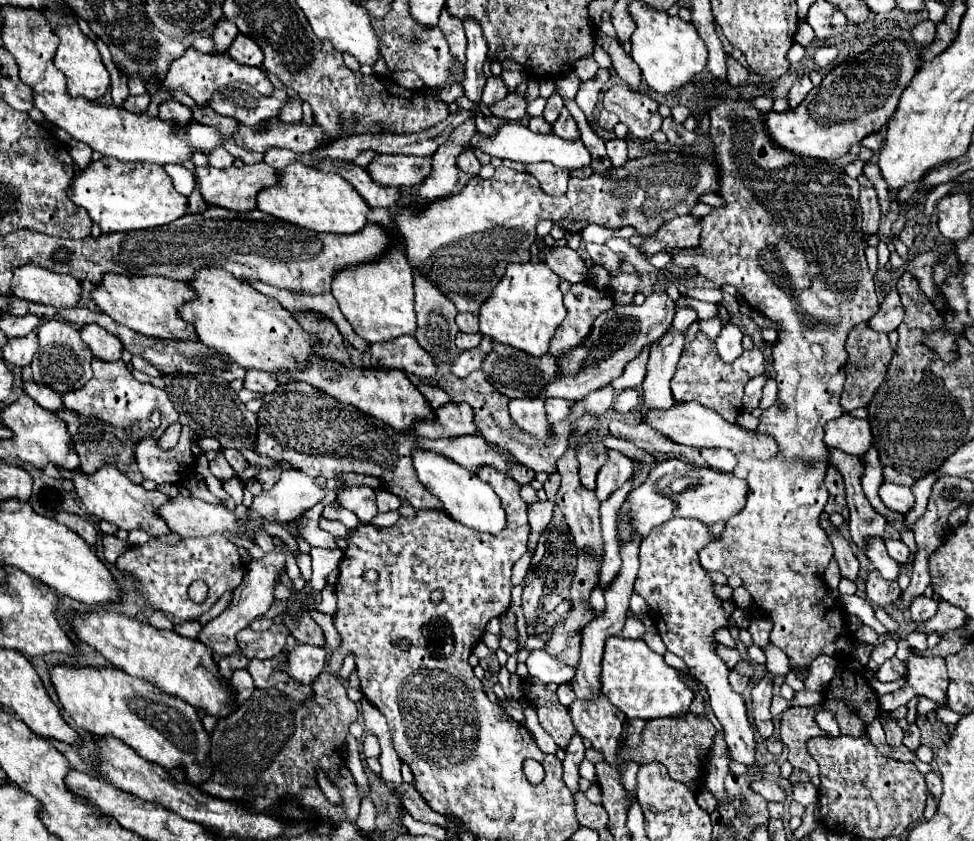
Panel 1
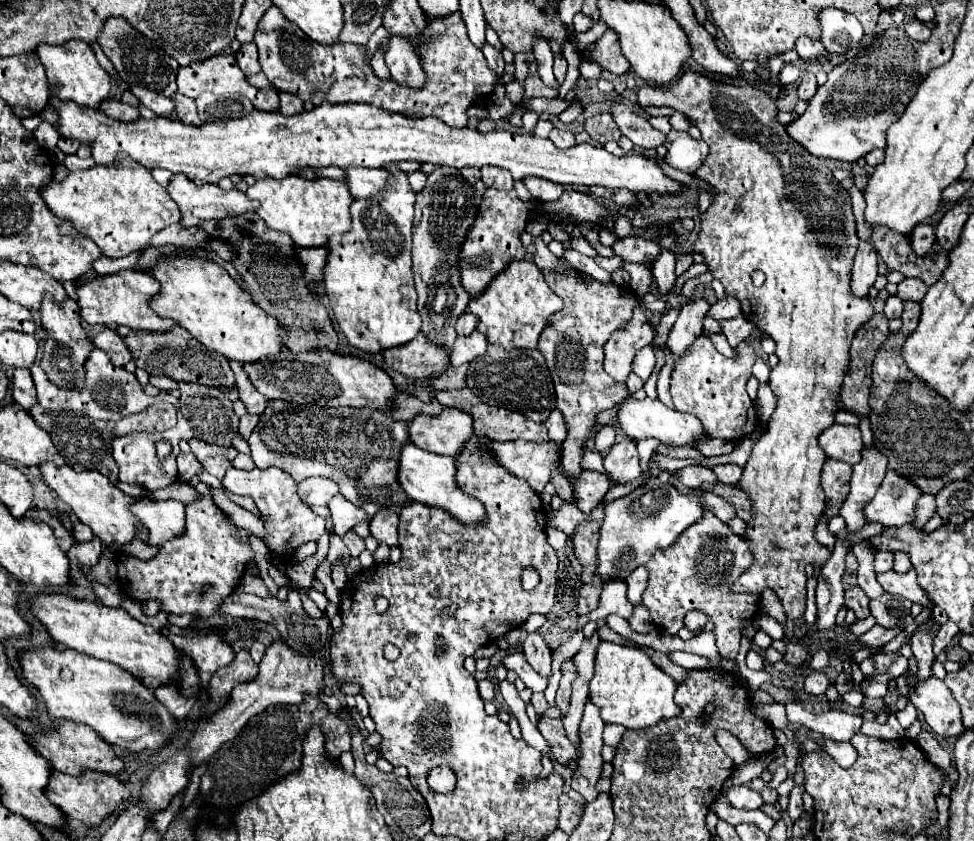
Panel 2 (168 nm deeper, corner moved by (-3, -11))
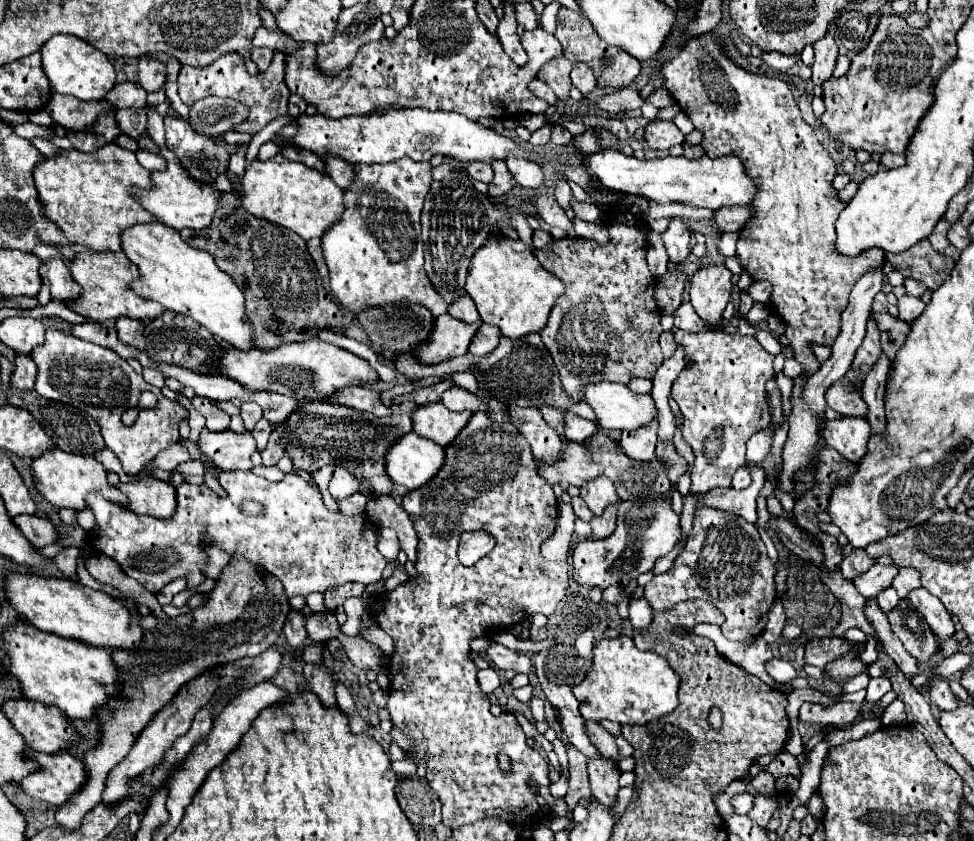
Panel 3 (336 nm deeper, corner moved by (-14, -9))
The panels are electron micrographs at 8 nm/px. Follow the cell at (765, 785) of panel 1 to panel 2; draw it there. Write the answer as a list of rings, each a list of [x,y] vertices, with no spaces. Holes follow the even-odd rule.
[[[732,787],[724,793],[728,801],[738,809],[760,809],[764,805],[764,799],[758,791],[752,791],[748,787]]]

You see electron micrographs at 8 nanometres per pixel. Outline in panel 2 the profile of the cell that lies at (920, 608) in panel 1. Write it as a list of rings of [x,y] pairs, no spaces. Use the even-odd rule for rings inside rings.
[[[930,619],[924,625],[920,625],[912,635],[910,645],[912,645],[912,653],[918,659],[918,681],[928,679],[932,675],[930,673],[930,667],[934,661],[932,645],[934,645],[934,637],[938,635],[938,631],[940,631],[940,623],[936,619]]]

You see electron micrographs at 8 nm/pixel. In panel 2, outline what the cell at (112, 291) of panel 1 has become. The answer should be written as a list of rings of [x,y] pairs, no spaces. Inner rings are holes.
[[[120,271],[114,275],[100,275],[94,281],[84,283],[76,289],[78,293],[78,305],[82,319],[90,325],[102,325],[102,327],[118,327],[126,325],[136,331],[152,331],[152,333],[166,333],[176,327],[172,319],[158,317],[150,301],[160,293],[160,283],[148,275],[148,273],[136,273],[136,271]]]

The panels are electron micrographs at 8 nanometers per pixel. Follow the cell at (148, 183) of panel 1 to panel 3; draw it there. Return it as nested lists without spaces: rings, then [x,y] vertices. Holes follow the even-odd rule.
[[[107,143],[93,153],[67,149],[55,157],[45,157],[45,161],[33,169],[33,179],[39,203],[43,205],[43,215],[63,231],[67,241],[85,245],[93,251],[121,251],[123,229],[157,221],[129,193],[129,187],[133,185],[151,187],[151,171],[137,163],[133,151],[123,149],[117,143]]]

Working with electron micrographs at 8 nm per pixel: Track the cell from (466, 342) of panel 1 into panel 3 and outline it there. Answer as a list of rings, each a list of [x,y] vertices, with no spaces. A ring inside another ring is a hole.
[[[485,323],[485,325],[475,333],[475,337],[473,337],[473,341],[471,341],[471,347],[469,347],[469,353],[471,353],[473,357],[481,359],[483,355],[491,353],[491,351],[499,345],[499,337],[501,337],[501,329]]]

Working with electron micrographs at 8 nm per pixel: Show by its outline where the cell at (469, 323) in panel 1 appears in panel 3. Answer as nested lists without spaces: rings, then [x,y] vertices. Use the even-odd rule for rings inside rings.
[[[461,295],[457,301],[453,301],[449,305],[449,315],[461,319],[461,321],[467,321],[467,323],[473,323],[479,319],[477,315],[477,309],[475,309],[475,303],[471,301],[469,295]]]

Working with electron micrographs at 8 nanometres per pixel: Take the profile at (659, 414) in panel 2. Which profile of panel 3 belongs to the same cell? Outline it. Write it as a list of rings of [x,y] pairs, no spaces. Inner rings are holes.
[[[591,383],[583,391],[583,401],[591,405],[603,429],[637,429],[657,417],[657,407],[649,393],[629,393],[627,385],[621,383]]]

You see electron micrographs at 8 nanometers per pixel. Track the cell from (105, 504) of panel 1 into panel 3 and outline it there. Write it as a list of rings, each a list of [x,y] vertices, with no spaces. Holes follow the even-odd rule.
[[[49,449],[41,457],[31,461],[31,471],[33,471],[33,481],[39,491],[39,495],[55,505],[55,507],[71,507],[71,509],[85,509],[87,503],[83,497],[87,493],[99,493],[107,501],[113,501],[117,505],[125,505],[123,493],[107,483],[107,473],[99,461],[95,461],[89,455],[75,455],[75,453],[65,453],[61,449]]]

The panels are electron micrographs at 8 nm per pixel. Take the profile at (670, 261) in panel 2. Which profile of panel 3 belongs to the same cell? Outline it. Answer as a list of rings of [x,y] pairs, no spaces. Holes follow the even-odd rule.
[[[671,217],[667,231],[661,235],[669,253],[669,261],[681,263],[689,255],[689,241],[691,241],[691,227],[681,217]]]

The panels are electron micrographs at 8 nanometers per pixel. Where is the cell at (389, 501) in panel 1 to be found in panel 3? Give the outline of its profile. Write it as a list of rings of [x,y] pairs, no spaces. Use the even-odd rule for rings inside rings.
[[[379,495],[375,501],[369,501],[367,511],[371,513],[371,519],[379,525],[379,529],[391,527],[397,531],[401,549],[407,553],[407,559],[415,563],[417,561],[417,533],[407,513],[403,513],[403,507],[397,505],[391,495]]]

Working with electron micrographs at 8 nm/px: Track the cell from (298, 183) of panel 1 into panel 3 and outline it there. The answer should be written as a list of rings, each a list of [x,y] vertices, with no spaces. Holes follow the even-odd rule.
[[[281,153],[269,161],[261,163],[255,159],[251,165],[247,165],[235,191],[239,193],[247,213],[287,227],[305,241],[321,237],[327,227],[339,221],[339,213],[343,213],[343,189],[339,185],[315,169],[285,159]]]

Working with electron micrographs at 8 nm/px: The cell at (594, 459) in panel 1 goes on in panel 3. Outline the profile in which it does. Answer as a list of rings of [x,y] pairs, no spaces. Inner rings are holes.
[[[597,477],[595,481],[587,481],[587,485],[581,487],[581,497],[591,509],[591,513],[597,517],[603,513],[607,505],[619,501],[619,497],[615,497],[615,487],[611,485],[611,481],[607,481],[607,477]]]

